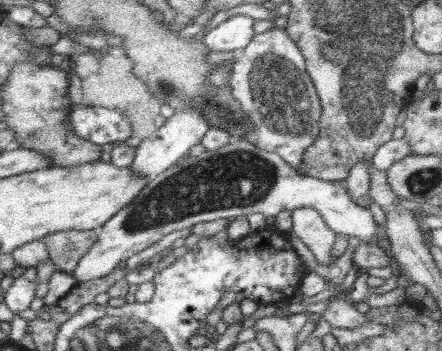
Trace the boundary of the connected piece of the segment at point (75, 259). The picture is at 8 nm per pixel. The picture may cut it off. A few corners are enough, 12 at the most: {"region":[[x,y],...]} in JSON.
{"region":[[92,230],[52,231],[42,237],[49,260],[65,273],[96,242]]}

